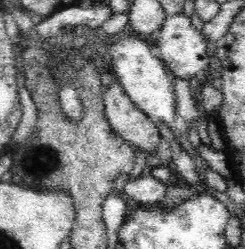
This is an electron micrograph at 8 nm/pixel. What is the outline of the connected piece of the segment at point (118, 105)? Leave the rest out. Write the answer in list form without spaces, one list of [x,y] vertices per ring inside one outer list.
[[[108,77],[105,83],[105,115],[112,129],[122,139],[130,141],[134,148],[149,154],[154,152],[160,144],[161,136],[152,119],[130,100],[116,77]]]

